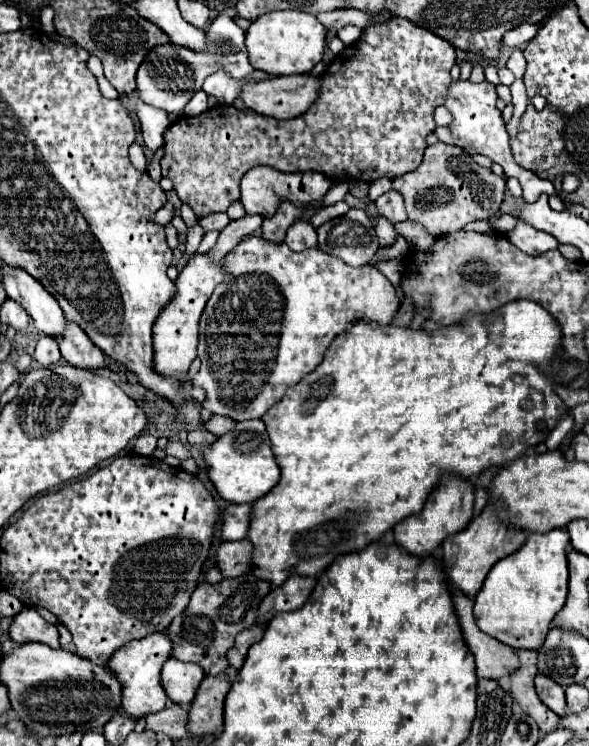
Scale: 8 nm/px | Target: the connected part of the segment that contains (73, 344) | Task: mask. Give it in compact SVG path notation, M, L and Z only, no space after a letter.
M71 323L71 329L67 329L67 337L59 337L59 349L63 359L75 367L101 369L105 365L105 353L99 351L99 347L95 347L75 323Z

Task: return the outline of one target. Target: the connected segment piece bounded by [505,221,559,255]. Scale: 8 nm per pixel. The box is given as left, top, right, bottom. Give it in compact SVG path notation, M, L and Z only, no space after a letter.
M519 221L517 227L511 229L511 231L507 231L505 235L507 235L507 239L509 239L517 249L521 249L521 251L525 251L525 253L531 253L531 255L535 255L535 253L545 253L545 251L549 251L549 249L559 247L559 241L557 241L553 235L535 229L535 227L531 227L529 223L525 223L525 221Z

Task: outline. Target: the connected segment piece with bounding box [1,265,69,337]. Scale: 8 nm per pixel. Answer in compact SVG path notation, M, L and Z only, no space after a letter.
M3 265L1 273L3 273L3 287L7 291L7 297L19 303L29 313L29 317L35 323L35 329L49 337L63 335L61 331L67 329L69 321L63 309L59 307L59 301L51 297L43 289L43 285L39 285L39 281L23 273L23 269Z

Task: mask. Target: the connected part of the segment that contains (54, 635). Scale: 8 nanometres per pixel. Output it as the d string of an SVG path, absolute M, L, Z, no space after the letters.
M27 607L15 615L11 629L9 629L9 635L17 645L43 643L43 645L49 645L53 649L59 647L57 627L47 623L35 609L27 609Z

